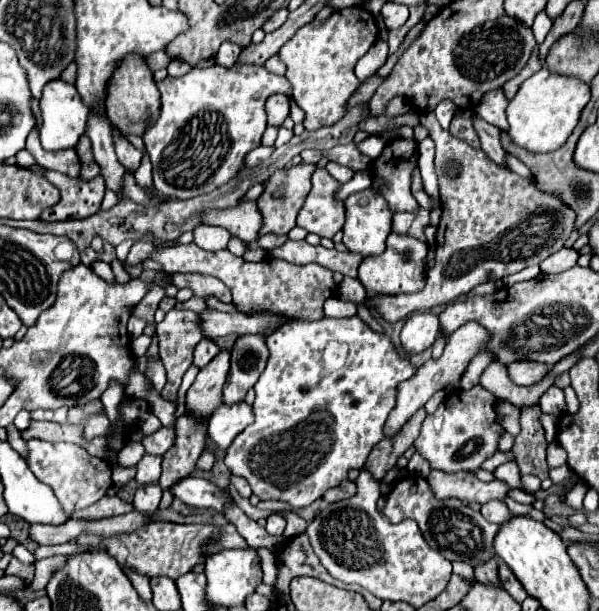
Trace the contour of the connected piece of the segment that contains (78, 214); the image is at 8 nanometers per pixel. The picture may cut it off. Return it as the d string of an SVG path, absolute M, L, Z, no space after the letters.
M48 170L45 178L59 188L61 200L57 206L51 206L39 216L43 222L63 222L63 220L83 220L93 216L101 208L101 200L105 196L105 182L101 176L95 180L70 178L57 171Z

